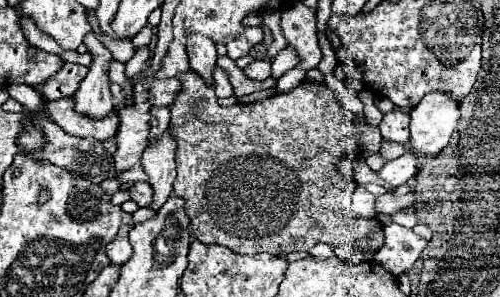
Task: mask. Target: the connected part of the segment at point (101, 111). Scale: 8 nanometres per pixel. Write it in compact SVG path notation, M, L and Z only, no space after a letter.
M88 33L84 43L88 47L88 51L94 55L94 61L90 65L88 75L82 79L78 93L74 93L74 109L76 109L76 113L94 117L94 121L96 121L98 117L106 117L110 111L114 111L110 81L108 81L108 63L112 59L112 55L94 37L94 33Z

